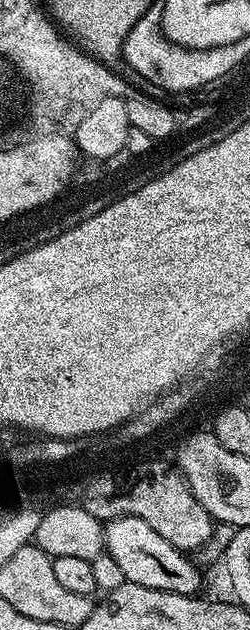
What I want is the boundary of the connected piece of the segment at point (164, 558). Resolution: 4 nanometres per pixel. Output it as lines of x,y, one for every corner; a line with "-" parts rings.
117,517
105,522
104,528
106,531
105,552
108,554
108,557
110,553
115,567
123,573
123,578
126,581
136,583
140,587
152,587
156,591
168,591
169,593
179,593
189,597
193,597
199,592
198,588
202,585
201,571
186,558
189,556
183,550
172,547
172,543
168,543
168,539
162,538
160,531
155,531
152,527
148,527
148,523
144,523
144,519

